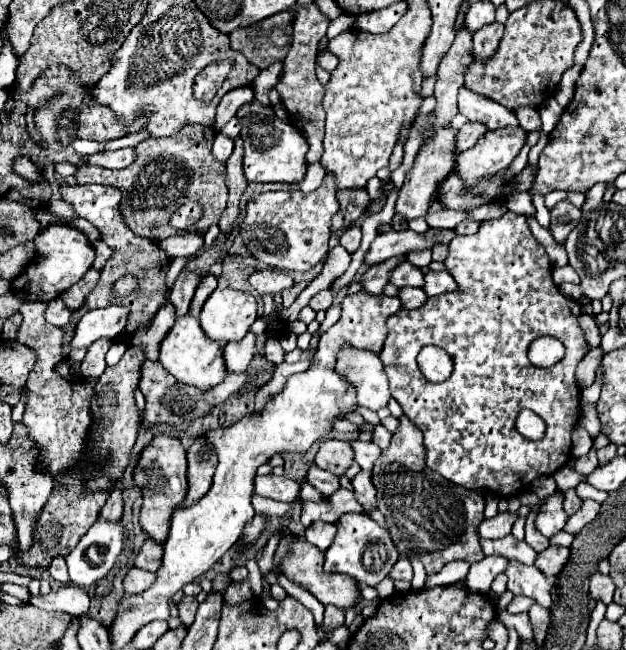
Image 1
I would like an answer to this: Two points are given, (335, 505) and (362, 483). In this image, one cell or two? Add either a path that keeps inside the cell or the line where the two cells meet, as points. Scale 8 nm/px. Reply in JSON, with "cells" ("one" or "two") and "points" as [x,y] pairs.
{"cells":"two","points":[[353,492],[355,494],[355,499],[358,500],[358,502],[363,506],[363,513]]}

